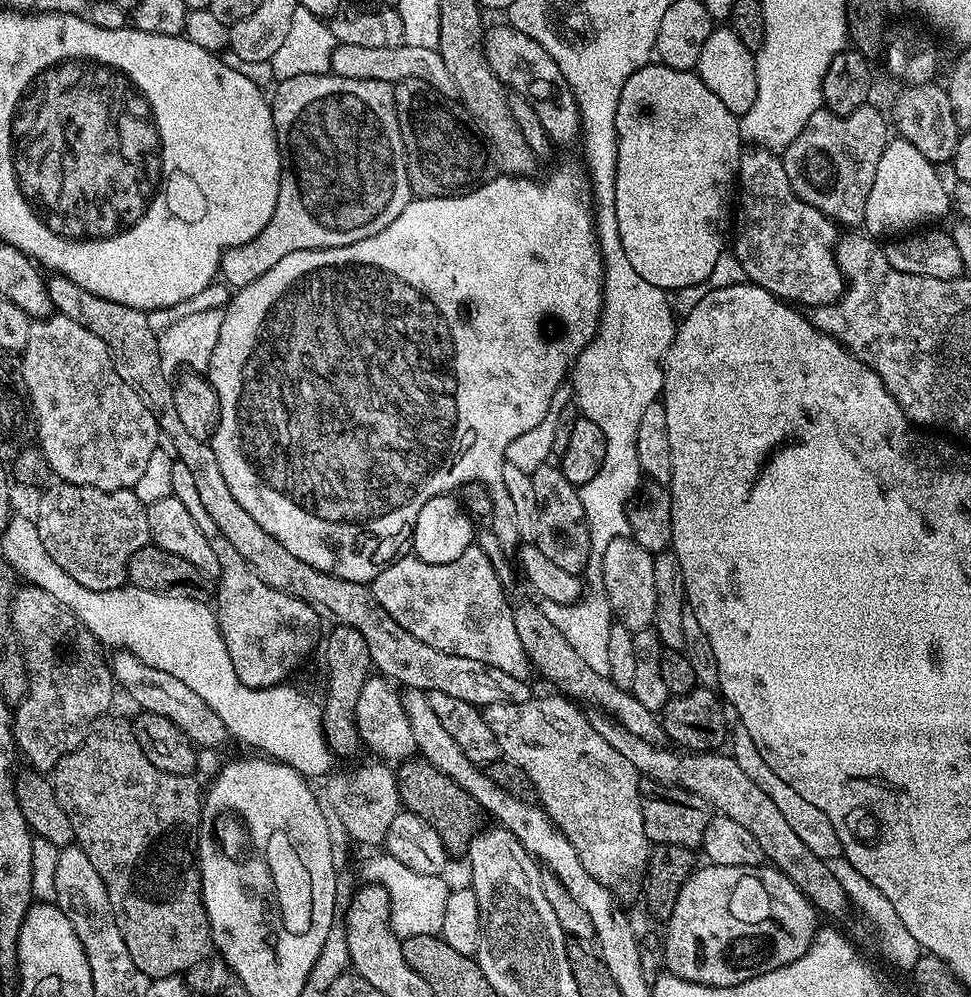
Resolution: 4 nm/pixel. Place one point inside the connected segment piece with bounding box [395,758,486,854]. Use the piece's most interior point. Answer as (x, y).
(423, 790)

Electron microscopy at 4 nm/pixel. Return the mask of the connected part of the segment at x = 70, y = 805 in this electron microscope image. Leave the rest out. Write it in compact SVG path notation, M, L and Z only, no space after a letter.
M105 714L92 723L92 727L84 736L84 741L74 751L60 759L58 766L50 773L50 779L57 802L62 806L62 810L66 810L66 814L74 826L75 843L84 851L86 858L90 858L94 870L98 870L98 878L102 878L102 882L106 886L108 907L122 934L122 942L126 942L126 950L130 950L130 958L134 958L134 966L138 966L138 970L142 970L142 974L146 974L149 981L154 981L158 978L185 974L196 962L206 959L213 951L212 930L208 927L208 915L200 893L198 856L194 851L202 815L202 784L200 788L199 782L192 780L196 778L191 775L179 776L158 770L158 766L154 766L154 762L150 762L150 758L146 758L146 754L142 754L142 746L138 746L138 738L134 738L131 723L127 719L119 720L118 717L112 715Z

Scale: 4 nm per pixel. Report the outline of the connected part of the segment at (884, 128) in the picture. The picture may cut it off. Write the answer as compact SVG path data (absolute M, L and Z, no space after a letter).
M871 103L854 110L854 114L839 116L827 110L815 112L806 122L802 134L794 138L782 153L786 178L790 178L790 186L810 206L822 210L824 216L835 220L837 225L863 225L866 214L866 198L870 198L870 186L874 186L874 174L878 174L878 162L882 162L882 154L886 150L890 139L890 124L878 109L872 108Z

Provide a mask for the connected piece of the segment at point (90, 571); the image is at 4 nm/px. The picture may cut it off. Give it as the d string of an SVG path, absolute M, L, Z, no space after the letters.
M63 482L49 488L42 492L34 519L36 533L50 558L86 589L123 587L130 558L151 541L147 505L133 489L102 491Z

